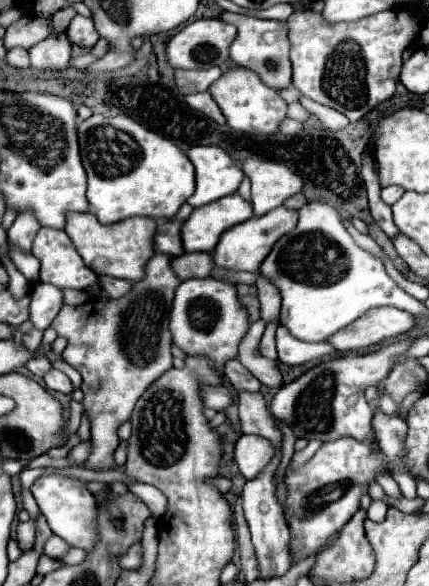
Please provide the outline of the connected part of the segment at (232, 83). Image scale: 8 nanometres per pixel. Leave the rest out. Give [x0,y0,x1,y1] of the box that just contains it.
[209,67,287,135]

